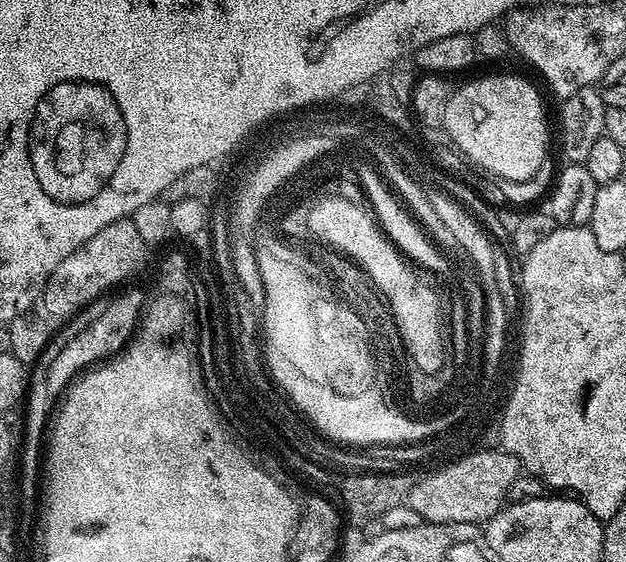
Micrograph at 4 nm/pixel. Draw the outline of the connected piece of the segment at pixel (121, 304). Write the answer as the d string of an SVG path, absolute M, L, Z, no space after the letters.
M142 287L126 288L119 297L111 298L110 303L104 307L102 314L87 326L85 330L81 330L80 334L77 334L75 338L72 338L68 345L60 351L60 355L52 361L52 365L50 365L47 370L41 372L38 388L43 386L43 390L45 390L45 386L47 386L47 390L49 390L49 394L51 394L51 398L53 399L49 400L51 404L39 408L43 402L41 402L39 398L35 398L37 388L28 387L23 410L24 432L22 445L26 449L36 447L36 443L39 439L38 435L40 431L45 428L53 405L55 405L57 400L61 397L61 393L66 385L68 385L79 373L104 361L107 357L116 355L127 346L139 324L142 315L142 310L139 308L139 302L142 301Z

